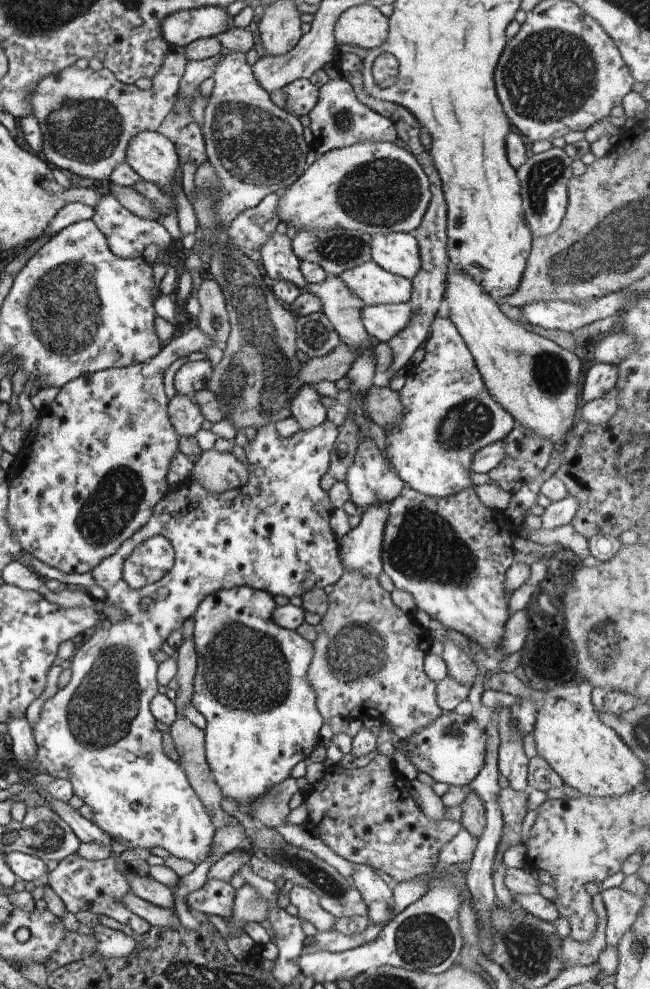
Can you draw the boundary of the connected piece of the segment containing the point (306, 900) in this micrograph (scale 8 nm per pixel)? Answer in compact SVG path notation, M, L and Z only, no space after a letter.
M294 886L290 890L290 904L298 909L298 918L310 922L319 932L333 931L336 918L322 909L318 896L306 886Z

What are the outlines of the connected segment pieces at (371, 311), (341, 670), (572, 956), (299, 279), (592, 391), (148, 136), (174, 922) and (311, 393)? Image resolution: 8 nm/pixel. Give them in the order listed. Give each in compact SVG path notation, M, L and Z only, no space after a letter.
M408 303L366 305L360 312L362 324L371 339L388 343L404 330L413 316Z
M345 570L333 586L328 596L328 610L320 620L323 630L317 633L313 643L314 655L306 674L306 680L316 692L318 712L325 721L334 716L362 722L378 718L394 724L396 736L401 740L414 736L443 712L436 702L437 683L428 678L423 666L434 642L430 630L420 626L412 614L398 608L392 602L391 593L382 588L376 576Z
M600 893L593 896L593 909L597 914L597 927L589 941L576 943L571 936L563 938L563 968L590 965L597 962L600 952L606 946L605 930L607 929L607 912Z
M277 230L270 234L270 240L260 248L264 270L270 279L292 282L301 292L306 292L304 286L307 282L299 270L301 262L294 255L290 238L280 233Z
M596 363L586 372L586 376L584 376L582 398L586 402L590 402L605 395L611 388L617 386L617 376L617 365Z
M157 131L138 132L128 142L125 163L141 179L152 182L162 192L174 197L172 184L182 164L174 144L166 136Z
M133 893L126 894L122 898L122 904L126 906L139 918L146 920L150 926L170 926L171 928L177 928L179 924L179 918L175 914L174 910L159 908L154 904L149 904L146 900L142 900Z
M305 384L298 390L298 396L291 402L291 412L300 426L299 430L312 430L327 420L327 409L322 405L320 395L315 390L314 385L310 384Z

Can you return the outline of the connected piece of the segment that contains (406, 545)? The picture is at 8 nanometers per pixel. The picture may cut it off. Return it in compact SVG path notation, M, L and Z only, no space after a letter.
M406 486L389 506L382 538L383 572L396 589L412 594L418 610L440 621L446 629L450 628L458 635L477 642L488 655L489 661L496 659L499 662L507 657L503 653L502 640L510 616L509 600L512 593L506 592L504 581L506 571L515 562L514 538L510 532L510 520L503 513L482 504L474 487L464 488L456 496L434 498Z

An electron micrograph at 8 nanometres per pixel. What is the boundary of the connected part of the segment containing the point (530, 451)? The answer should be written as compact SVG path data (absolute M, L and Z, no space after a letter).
M522 425L513 428L512 432L504 438L502 444L505 448L503 461L500 461L500 464L492 469L488 476L495 485L511 494L543 472L548 462L550 462L550 456L552 456L554 448L554 445L548 439L537 437Z

